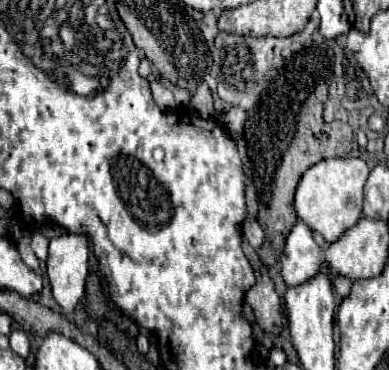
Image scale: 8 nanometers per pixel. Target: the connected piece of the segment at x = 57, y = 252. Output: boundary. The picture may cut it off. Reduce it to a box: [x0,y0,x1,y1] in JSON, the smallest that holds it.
[46,234,88,312]

